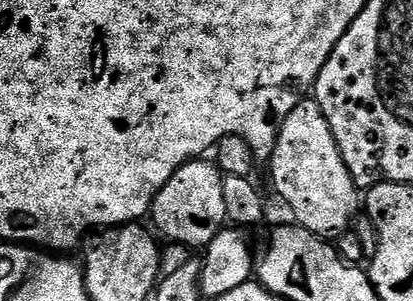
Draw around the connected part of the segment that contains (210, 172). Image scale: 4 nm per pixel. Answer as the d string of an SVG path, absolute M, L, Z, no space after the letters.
M193 160L178 168L178 172L170 176L168 183L156 193L152 202L151 225L161 235L164 233L169 243L180 242L189 248L207 248L228 222L226 199L222 196L224 174L215 161L204 161L208 160Z

